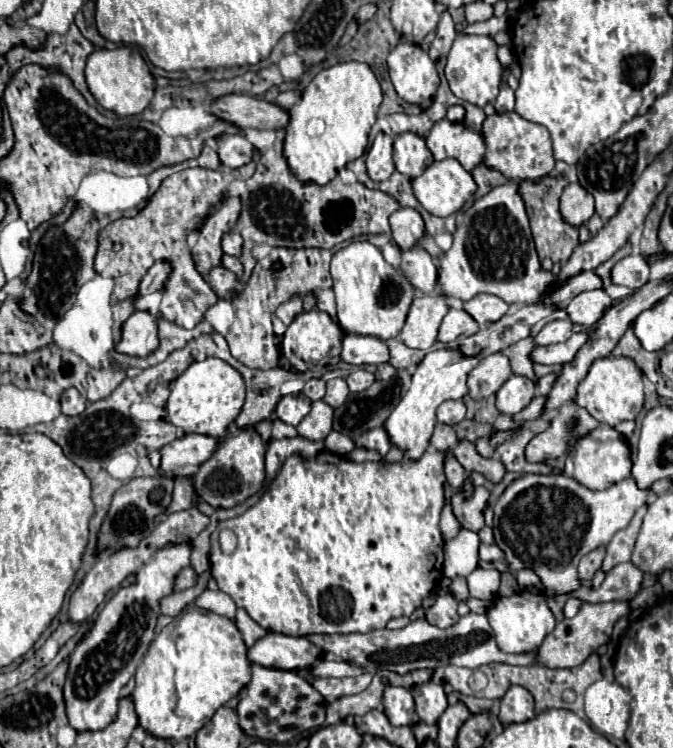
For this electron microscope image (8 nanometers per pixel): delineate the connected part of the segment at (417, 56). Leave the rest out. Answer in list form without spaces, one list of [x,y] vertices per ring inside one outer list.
[[[400,43],[390,51],[388,73],[396,93],[416,105],[432,99],[440,83],[434,61],[414,43]]]

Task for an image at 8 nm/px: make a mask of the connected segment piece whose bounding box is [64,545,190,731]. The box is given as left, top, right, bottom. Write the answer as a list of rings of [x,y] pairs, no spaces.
[[[174,545],[158,549],[154,561],[138,569],[136,581],[118,589],[100,609],[98,619],[82,643],[70,655],[70,667],[64,683],[64,701],[68,723],[76,731],[100,731],[116,719],[120,689],[134,675],[140,659],[144,657],[152,637],[154,625],[160,615],[158,601],[172,593],[174,577],[180,569],[190,565],[190,547]]]

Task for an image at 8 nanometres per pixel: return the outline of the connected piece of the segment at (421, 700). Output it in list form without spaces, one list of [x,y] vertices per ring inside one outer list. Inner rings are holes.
[[[434,681],[422,683],[412,689],[414,701],[416,701],[416,713],[420,721],[434,725],[440,715],[444,713],[444,689],[442,685],[436,685]]]

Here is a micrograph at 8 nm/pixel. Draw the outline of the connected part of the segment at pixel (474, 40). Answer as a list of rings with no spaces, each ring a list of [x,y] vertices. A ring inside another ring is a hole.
[[[462,35],[456,37],[450,53],[448,53],[448,63],[446,63],[446,79],[450,83],[452,93],[468,101],[472,105],[484,107],[486,103],[492,103],[498,95],[498,85],[502,79],[502,65],[496,57],[496,41],[492,37],[482,37],[482,35]]]

